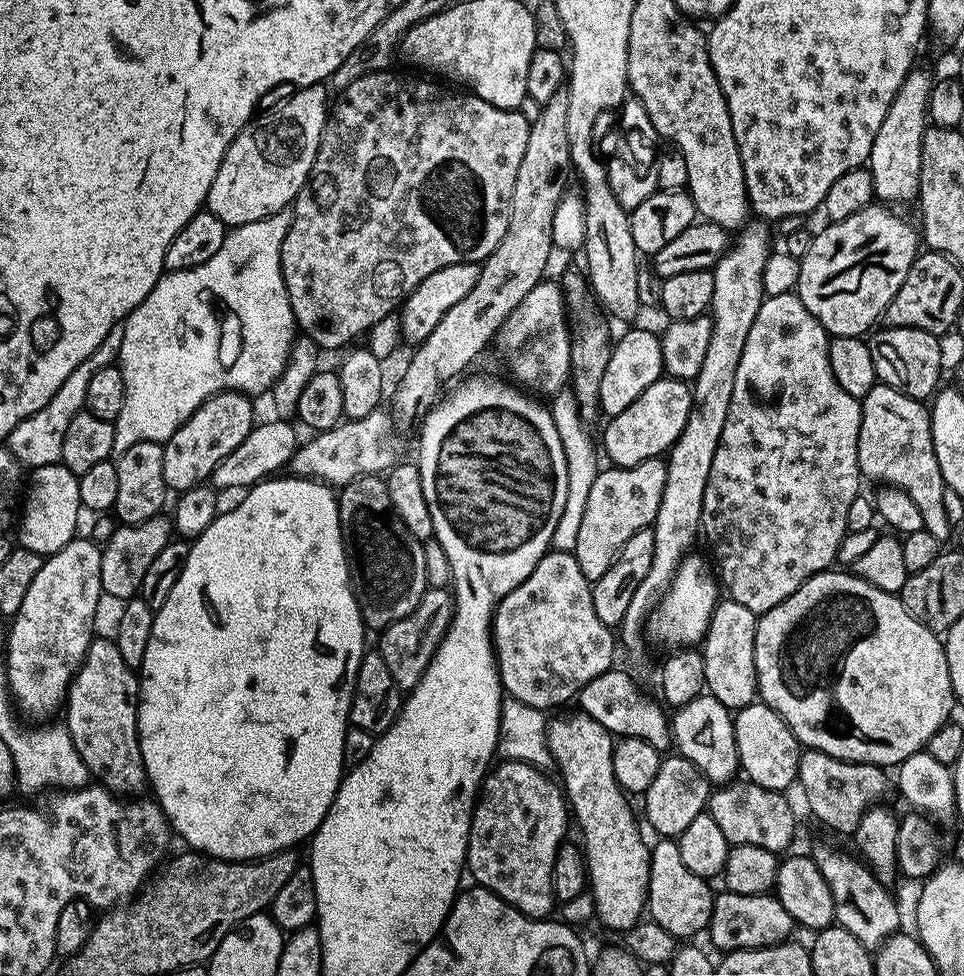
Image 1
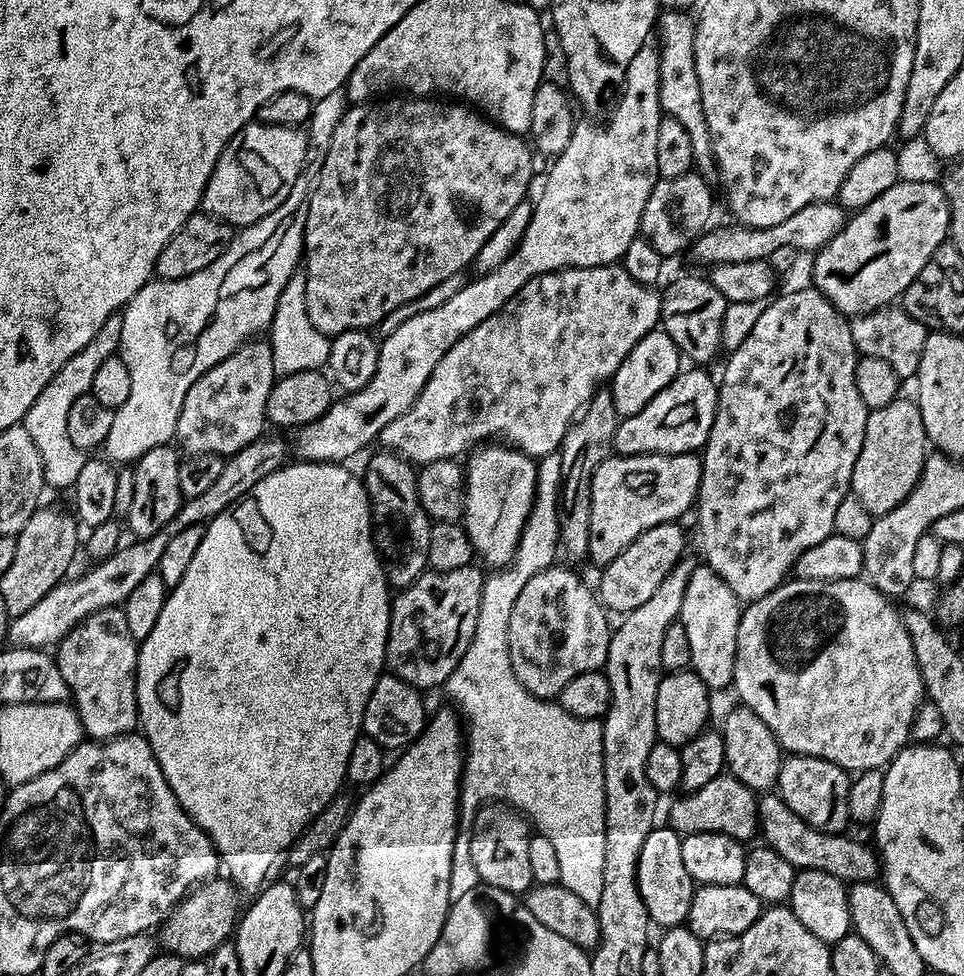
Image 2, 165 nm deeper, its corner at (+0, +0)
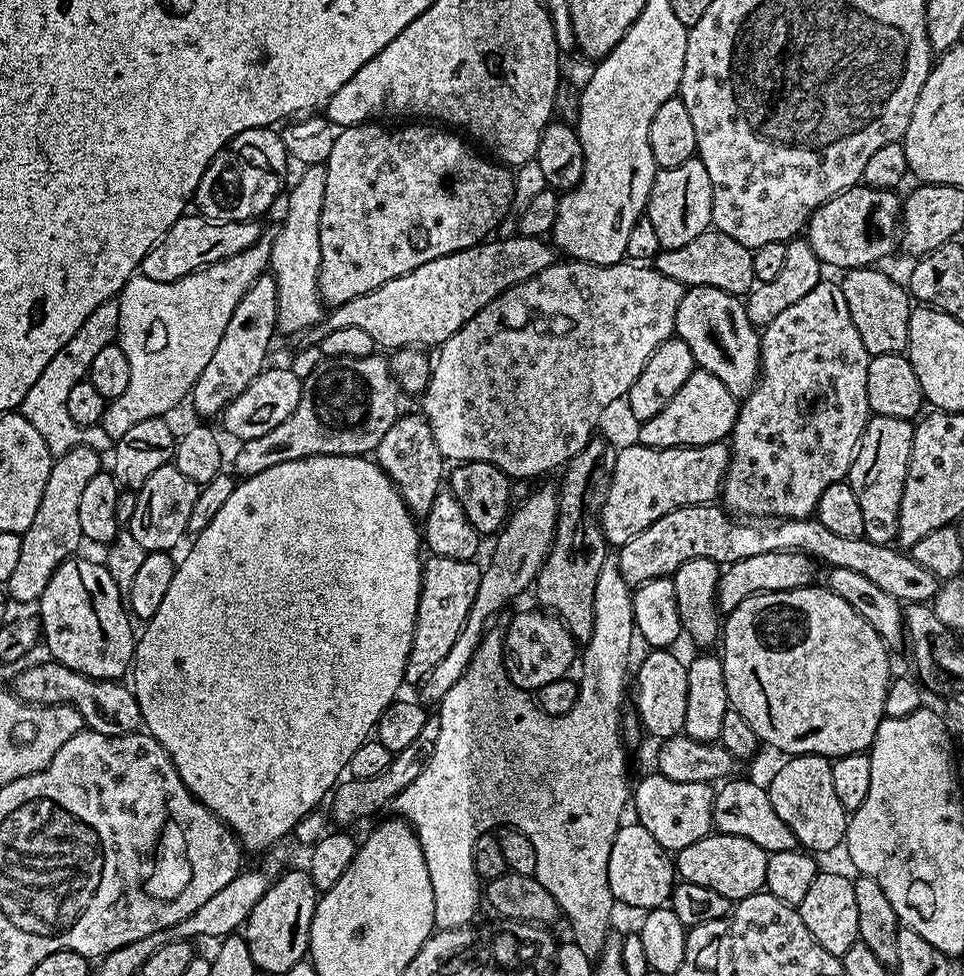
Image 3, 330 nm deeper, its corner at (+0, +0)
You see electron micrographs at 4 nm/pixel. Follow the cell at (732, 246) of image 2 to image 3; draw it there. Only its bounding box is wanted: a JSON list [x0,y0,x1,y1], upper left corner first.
[806,186,902,270]

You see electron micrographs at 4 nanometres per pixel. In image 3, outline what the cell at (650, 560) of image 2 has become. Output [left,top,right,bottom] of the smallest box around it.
[616,503,938,604]

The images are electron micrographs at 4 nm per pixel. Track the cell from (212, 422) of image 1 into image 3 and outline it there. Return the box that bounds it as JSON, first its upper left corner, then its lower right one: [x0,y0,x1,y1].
[190,274,278,417]

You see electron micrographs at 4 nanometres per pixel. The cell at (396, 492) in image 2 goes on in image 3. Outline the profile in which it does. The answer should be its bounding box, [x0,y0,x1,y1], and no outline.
[374,415,446,518]

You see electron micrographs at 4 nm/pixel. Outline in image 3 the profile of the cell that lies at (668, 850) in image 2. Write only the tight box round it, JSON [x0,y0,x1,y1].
[608,822,678,910]

